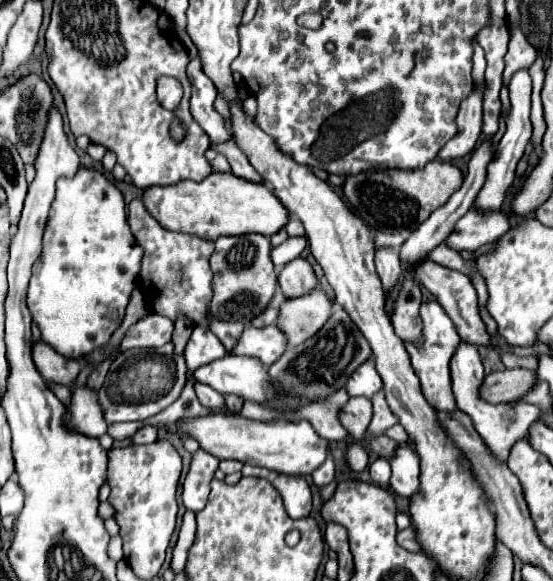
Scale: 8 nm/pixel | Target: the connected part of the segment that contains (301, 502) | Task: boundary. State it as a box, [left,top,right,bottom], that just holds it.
[243,466,311,518]

